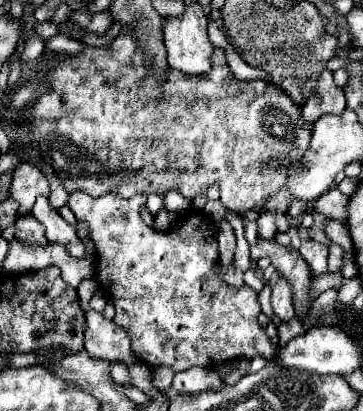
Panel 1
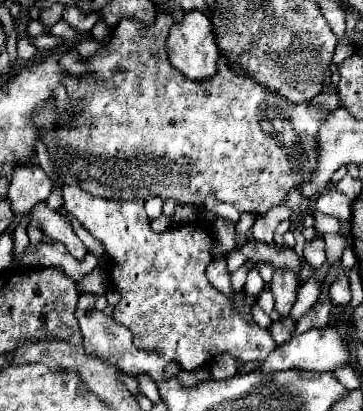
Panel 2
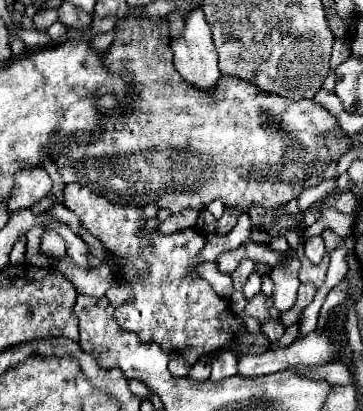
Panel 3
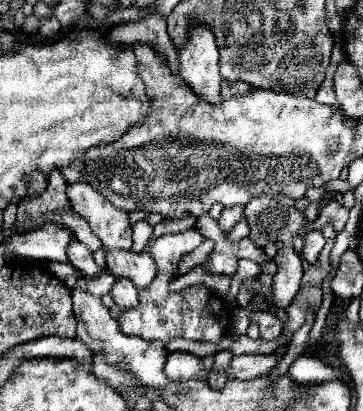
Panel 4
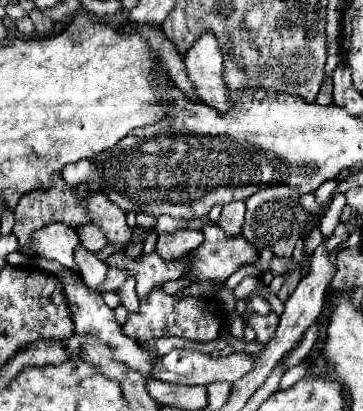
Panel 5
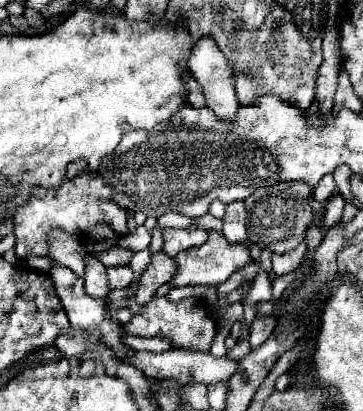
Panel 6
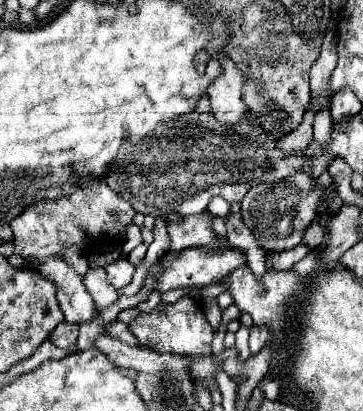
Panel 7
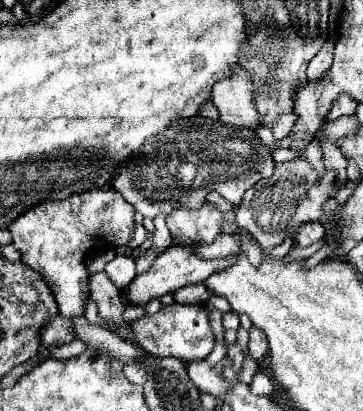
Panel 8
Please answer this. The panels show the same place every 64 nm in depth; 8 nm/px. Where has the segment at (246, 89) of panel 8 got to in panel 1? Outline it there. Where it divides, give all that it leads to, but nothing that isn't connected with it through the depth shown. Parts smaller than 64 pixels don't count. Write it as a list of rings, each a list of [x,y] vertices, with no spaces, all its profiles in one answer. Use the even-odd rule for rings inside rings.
[[[192,2],[186,6],[186,12],[180,18],[166,18],[164,24],[164,44],[168,50],[168,64],[188,76],[202,76],[212,70],[212,54],[214,46],[208,40],[206,30],[208,18],[198,2]]]

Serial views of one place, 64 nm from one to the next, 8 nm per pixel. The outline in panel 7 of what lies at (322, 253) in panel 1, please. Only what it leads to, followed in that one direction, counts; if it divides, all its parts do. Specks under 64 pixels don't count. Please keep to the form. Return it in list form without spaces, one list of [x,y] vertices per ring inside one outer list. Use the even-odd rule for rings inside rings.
[[[318,222],[310,224],[310,226],[304,230],[302,242],[304,242],[304,244],[308,244],[312,250],[320,248],[320,246],[322,246],[322,242],[324,242],[324,226],[322,226],[322,224],[318,224]]]

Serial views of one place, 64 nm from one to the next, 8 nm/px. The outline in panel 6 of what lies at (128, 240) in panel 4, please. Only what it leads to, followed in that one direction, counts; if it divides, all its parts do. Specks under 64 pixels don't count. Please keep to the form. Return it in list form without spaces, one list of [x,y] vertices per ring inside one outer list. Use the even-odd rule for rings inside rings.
[[[104,202],[104,204],[100,204],[100,206],[104,208],[108,226],[110,226],[116,234],[124,236],[124,234],[126,234],[126,212],[124,212],[118,204],[114,204],[114,202]]]

